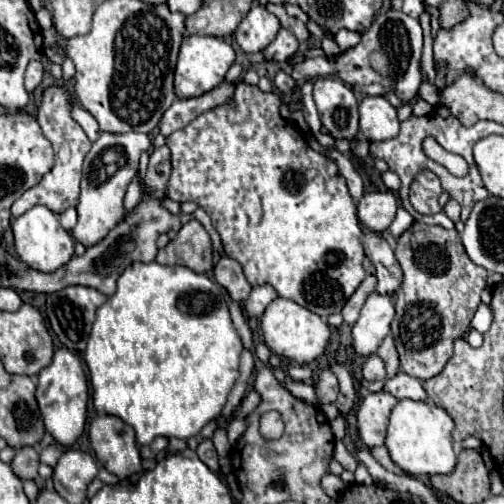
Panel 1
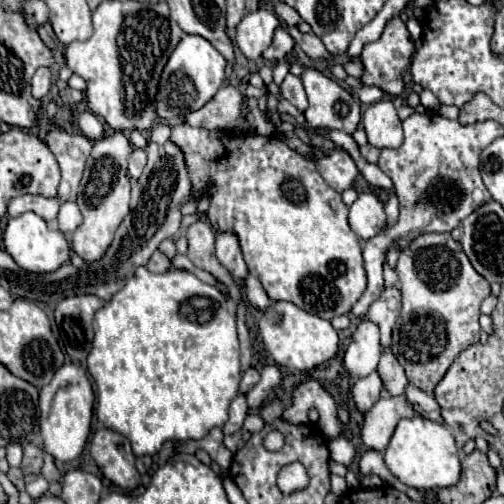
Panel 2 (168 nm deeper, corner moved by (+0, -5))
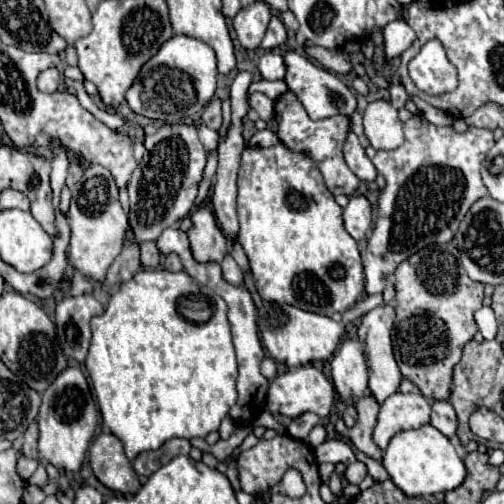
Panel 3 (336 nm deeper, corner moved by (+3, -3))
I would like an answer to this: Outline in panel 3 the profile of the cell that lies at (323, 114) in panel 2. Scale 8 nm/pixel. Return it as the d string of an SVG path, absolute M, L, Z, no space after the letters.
M288 50L284 54L284 64L286 64L284 82L286 82L288 90L294 92L296 98L304 104L304 108L306 108L306 112L312 120L330 118L330 116L336 116L336 114L352 116L352 112L356 110L356 96L350 92L350 88L338 76L324 70L322 66L316 66L306 56L292 52L292 50Z

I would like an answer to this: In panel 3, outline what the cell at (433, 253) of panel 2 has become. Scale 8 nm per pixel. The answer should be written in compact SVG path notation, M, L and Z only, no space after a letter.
M436 244L404 260L394 272L394 286L396 320L392 344L398 368L428 400L448 400L454 366L460 362L464 344L478 332L474 312L482 308L484 284L468 278L452 244Z

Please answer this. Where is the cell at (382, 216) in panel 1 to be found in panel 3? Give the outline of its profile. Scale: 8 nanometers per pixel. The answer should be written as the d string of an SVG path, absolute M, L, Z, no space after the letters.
M352 196L344 208L344 226L354 240L362 240L370 230L372 208L364 196Z

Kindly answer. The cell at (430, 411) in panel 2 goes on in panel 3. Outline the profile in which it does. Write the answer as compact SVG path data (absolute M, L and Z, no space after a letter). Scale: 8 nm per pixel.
M434 400L432 402L432 420L430 420L430 424L434 428L438 428L444 436L454 438L456 428L458 428L458 416L456 416L452 404L446 402L446 400Z

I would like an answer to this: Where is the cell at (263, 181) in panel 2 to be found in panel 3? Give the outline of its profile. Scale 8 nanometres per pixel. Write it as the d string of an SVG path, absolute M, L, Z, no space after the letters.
M276 144L270 148L246 148L238 172L238 240L250 260L258 294L268 302L292 304L296 308L332 316L356 304L364 290L364 270L356 240L344 230L342 208L328 192L322 174L306 154L290 152Z

